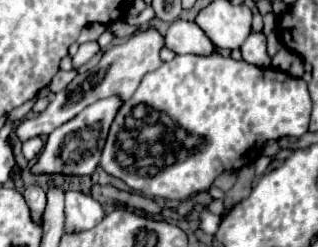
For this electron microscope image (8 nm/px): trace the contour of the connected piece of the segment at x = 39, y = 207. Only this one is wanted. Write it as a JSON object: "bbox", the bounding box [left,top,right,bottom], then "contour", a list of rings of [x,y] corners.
{"bbox":[23,185,47,225],"contour":[[[31,185],[23,191],[23,197],[31,209],[31,219],[37,223],[37,225],[43,225],[43,215],[45,215],[45,207],[47,207],[47,195],[41,187],[37,185]]]}

